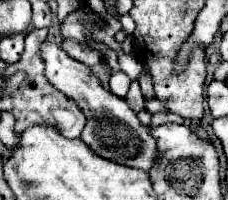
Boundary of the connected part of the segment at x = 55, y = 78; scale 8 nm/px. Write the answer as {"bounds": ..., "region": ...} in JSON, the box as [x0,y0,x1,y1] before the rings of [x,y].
{"bounds":[41,43,159,173],"region":[[[43,43],[41,45],[41,57],[45,61],[45,75],[47,79],[61,89],[67,97],[75,99],[79,107],[87,115],[87,125],[81,133],[81,139],[101,157],[115,161],[119,165],[143,169],[145,173],[151,171],[155,165],[155,159],[159,157],[159,149],[155,147],[155,137],[151,135],[151,127],[145,127],[139,123],[135,111],[127,105],[125,99],[113,95],[111,91],[103,89],[99,79],[91,73],[89,67],[83,63],[71,59],[61,47],[53,43]]]}

